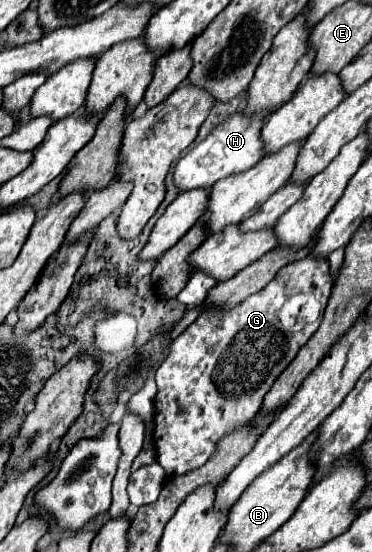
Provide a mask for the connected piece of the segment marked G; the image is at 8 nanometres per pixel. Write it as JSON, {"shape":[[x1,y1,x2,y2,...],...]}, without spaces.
{"shape":[[305,256,283,266,273,282,229,310,229,314,221,314,221,318,201,314,171,342,169,356,155,374,159,392,153,402,153,446,165,474,179,476,203,466,221,438,253,420,263,396,321,322,307,324,299,332,287,332,279,326,279,310,295,292,315,290,321,304,327,306,331,296,329,262]]}

